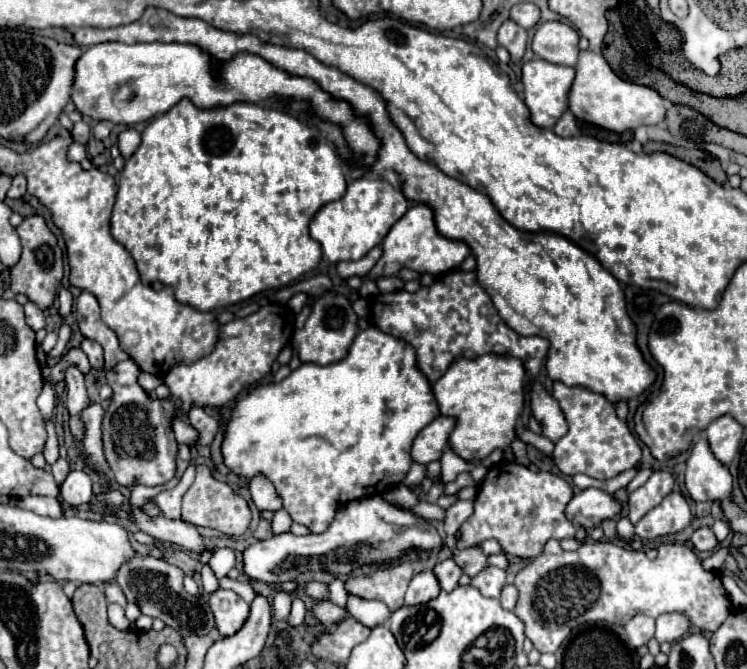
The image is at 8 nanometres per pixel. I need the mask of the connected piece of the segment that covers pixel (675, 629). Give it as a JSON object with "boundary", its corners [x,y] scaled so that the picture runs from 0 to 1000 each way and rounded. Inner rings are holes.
{"boundary":[[[886,918],[878,924],[878,957],[881,960],[905,960],[924,942],[924,930],[913,918]]]}

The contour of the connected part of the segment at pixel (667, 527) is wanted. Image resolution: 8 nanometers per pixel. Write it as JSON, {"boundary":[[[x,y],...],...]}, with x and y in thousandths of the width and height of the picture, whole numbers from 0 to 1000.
{"boundary":[[[897,735],[886,753],[873,759],[854,783],[851,783],[851,798],[859,807],[873,807],[881,801],[892,801],[900,795],[916,792],[926,780],[924,756],[916,747],[913,738]]]}

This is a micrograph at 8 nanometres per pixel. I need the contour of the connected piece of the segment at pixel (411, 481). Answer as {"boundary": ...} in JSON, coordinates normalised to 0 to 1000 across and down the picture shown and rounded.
{"boundary":[[[553,691],[538,723],[546,726],[549,731],[553,731],[558,725],[564,723],[569,712],[570,712],[570,697],[566,694]]]}

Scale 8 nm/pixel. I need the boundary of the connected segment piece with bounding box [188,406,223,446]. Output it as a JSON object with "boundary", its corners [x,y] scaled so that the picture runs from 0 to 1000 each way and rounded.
{"boundary":[[[258,607],[252,617],[253,631],[268,649],[265,662],[269,667],[280,667],[289,647],[293,643],[295,635],[299,631],[299,625],[292,619],[278,619],[272,610]]]}

